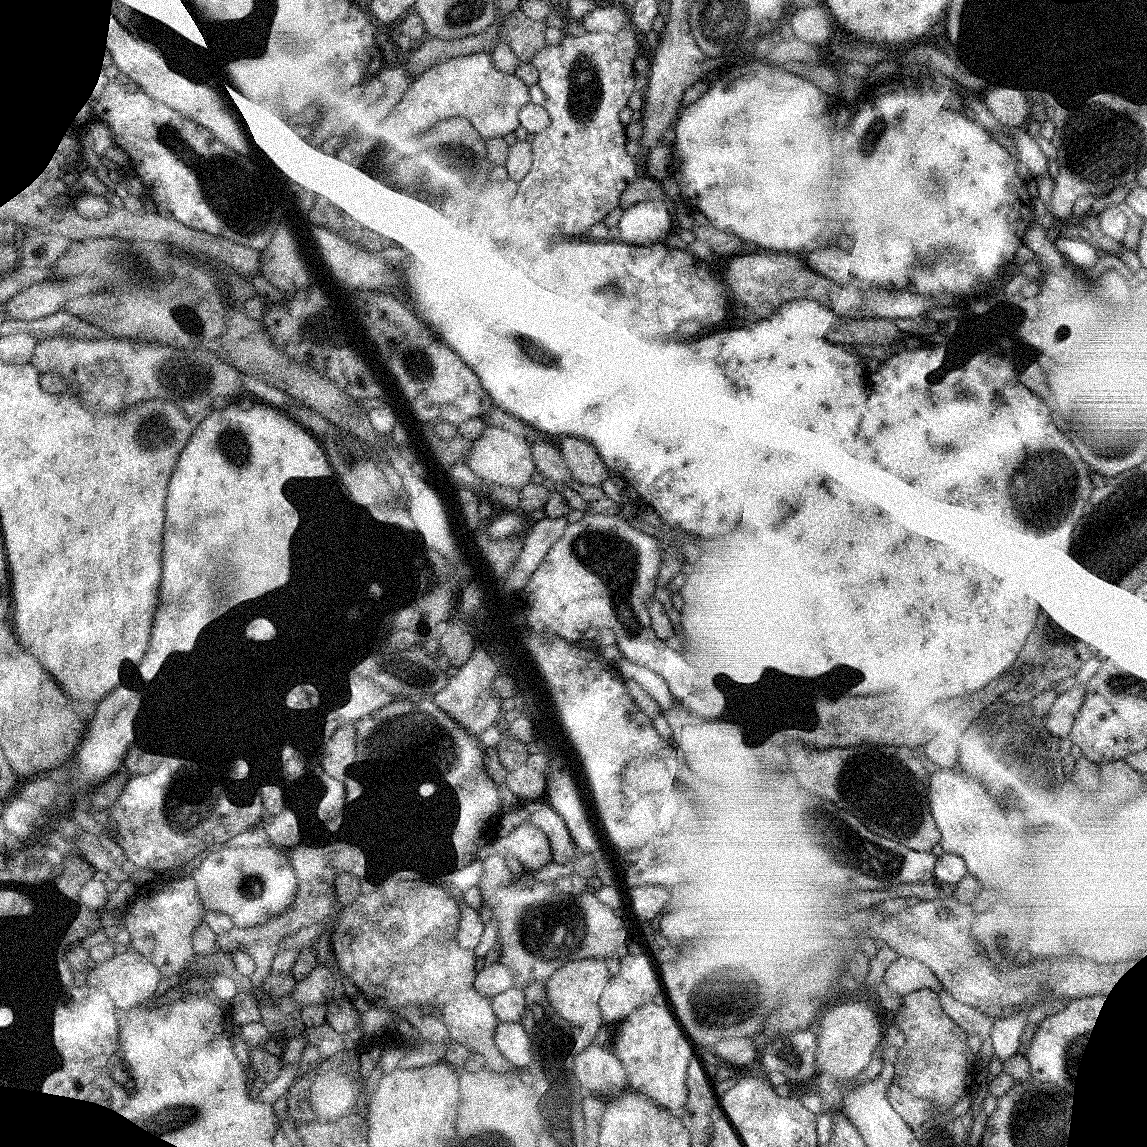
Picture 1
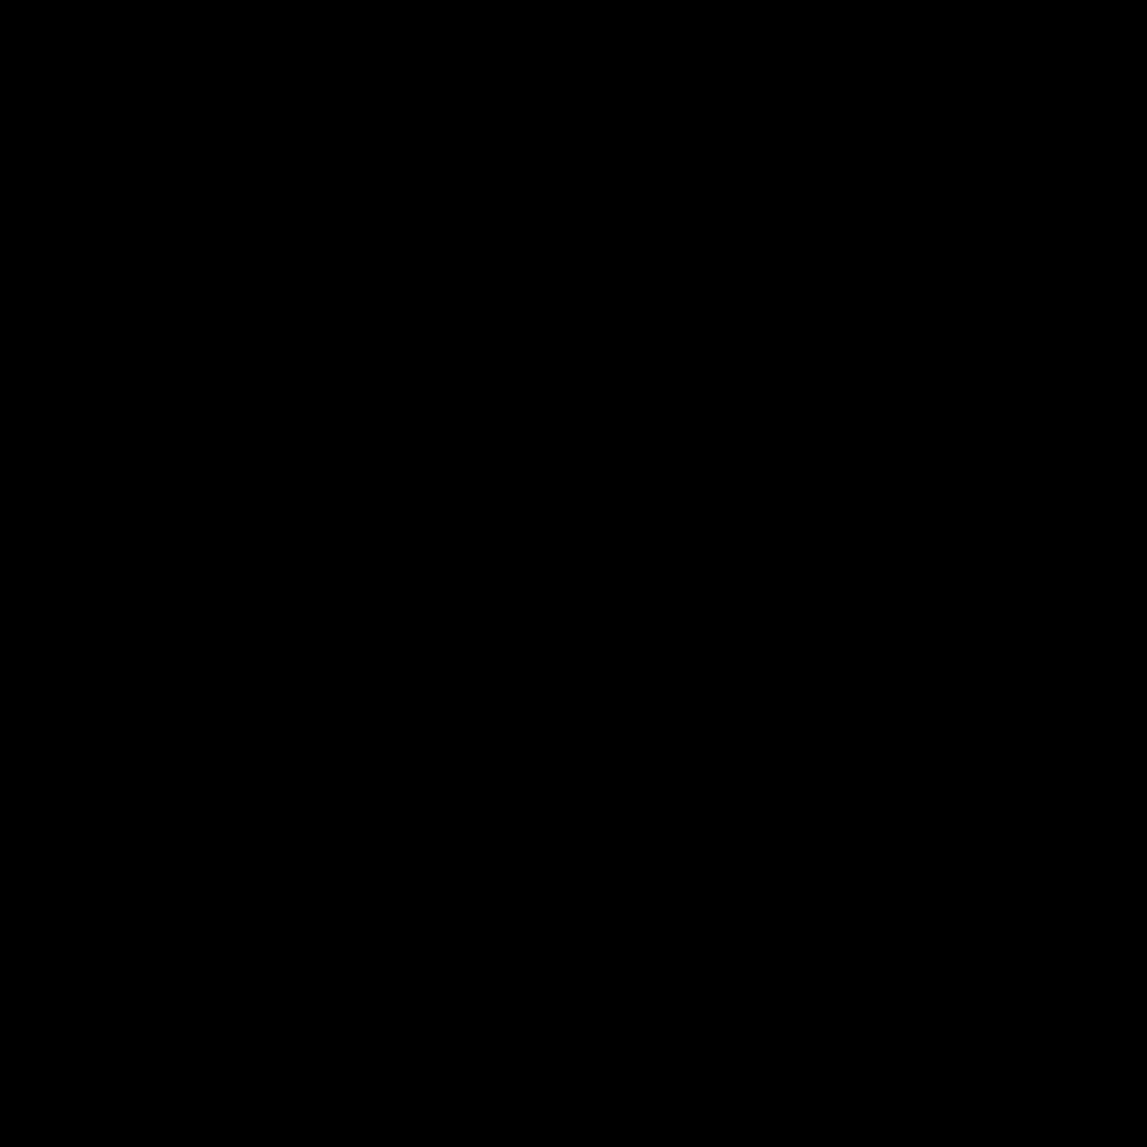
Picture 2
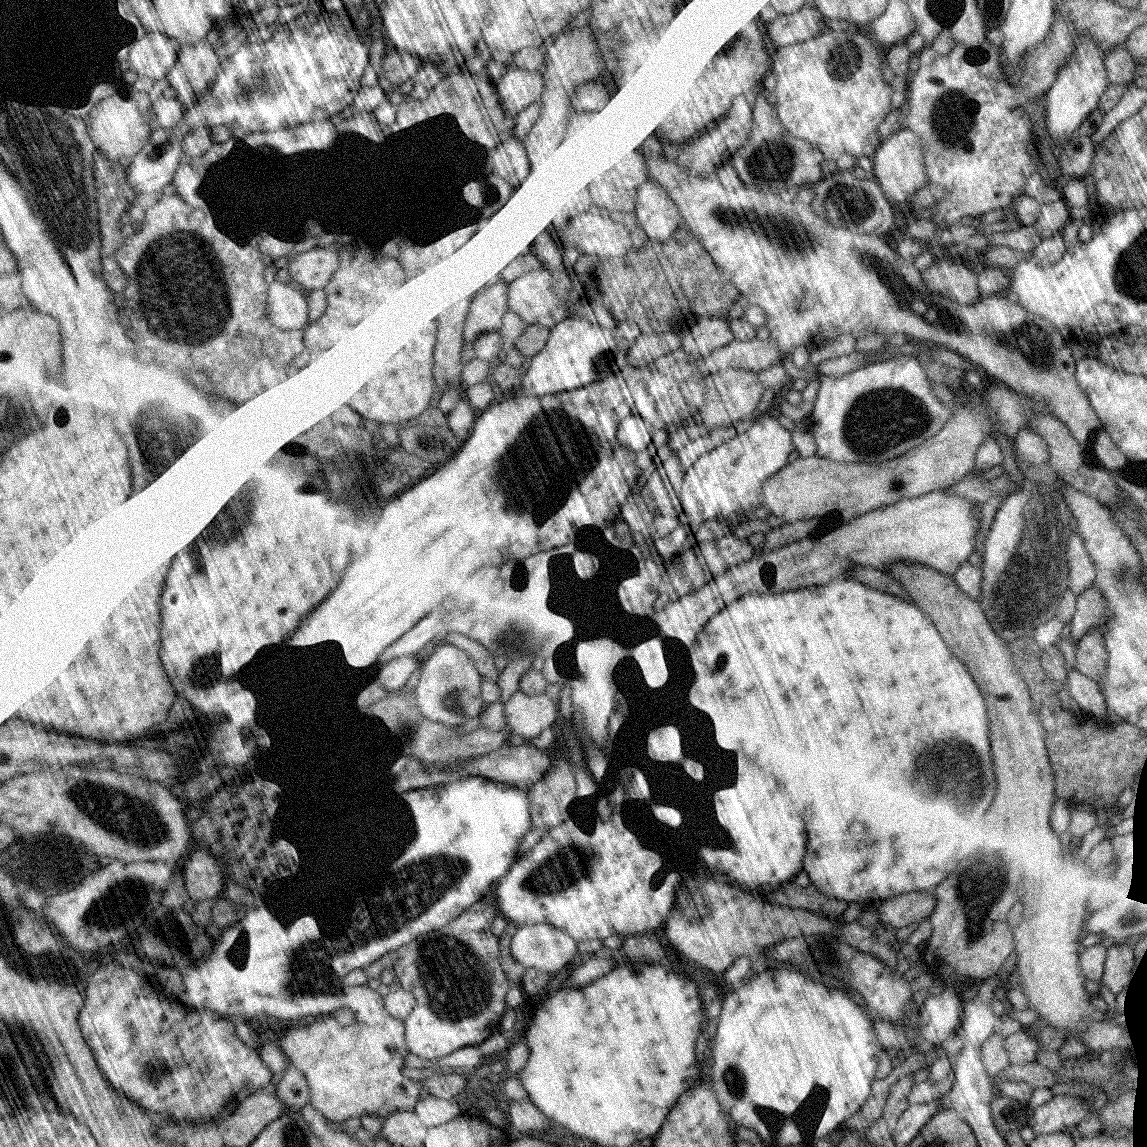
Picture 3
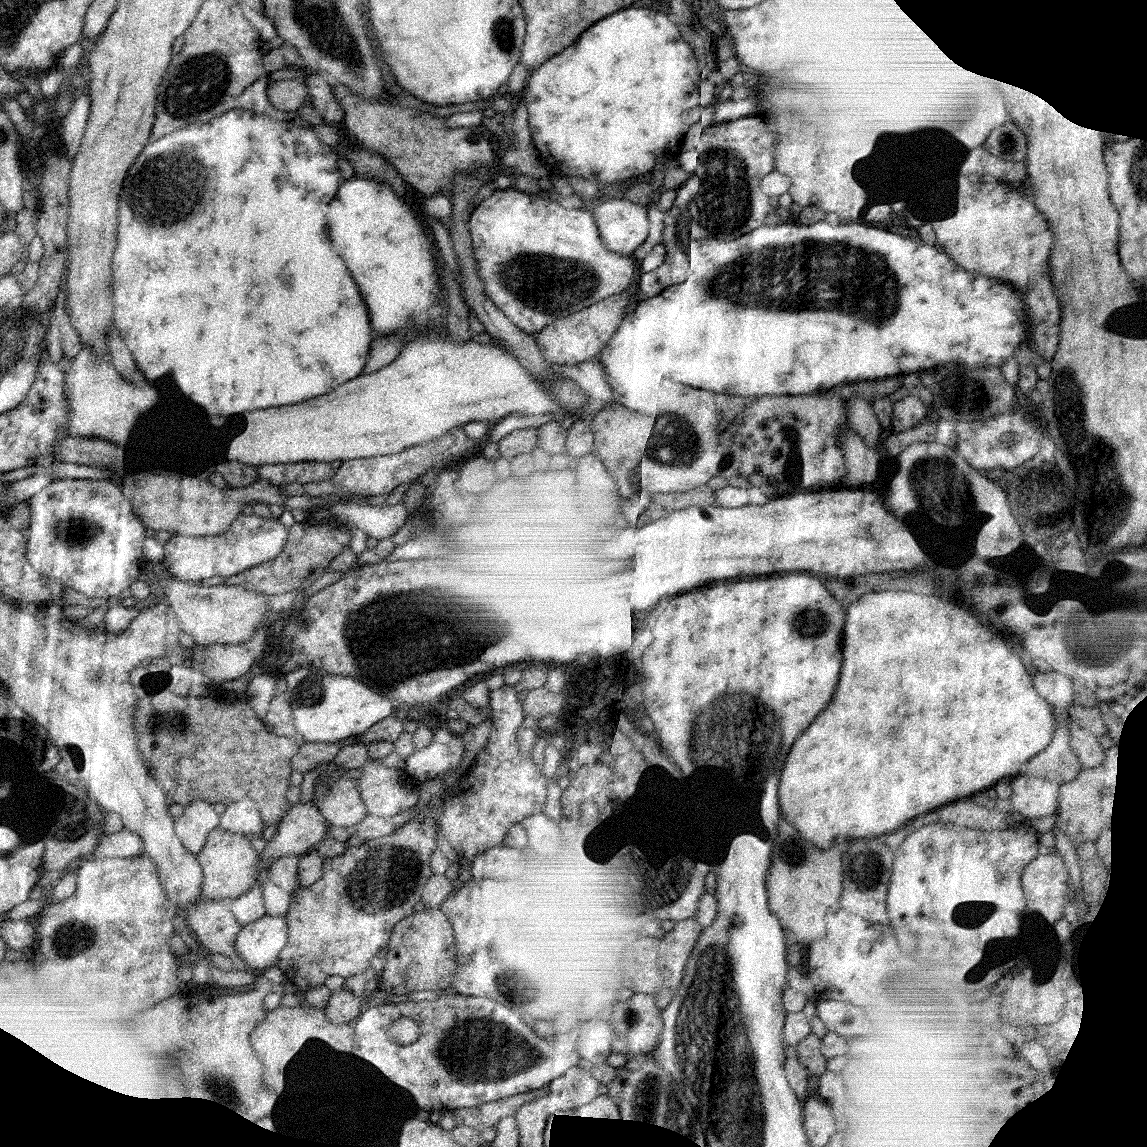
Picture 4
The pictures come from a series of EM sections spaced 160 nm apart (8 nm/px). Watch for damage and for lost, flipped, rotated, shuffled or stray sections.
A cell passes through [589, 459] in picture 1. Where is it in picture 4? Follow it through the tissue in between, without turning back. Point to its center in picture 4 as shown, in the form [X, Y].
[571, 339]

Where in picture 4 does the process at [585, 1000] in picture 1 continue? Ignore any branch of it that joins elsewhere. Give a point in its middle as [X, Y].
[229, 861]

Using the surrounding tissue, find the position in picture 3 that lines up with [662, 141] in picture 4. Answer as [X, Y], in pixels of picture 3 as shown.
[541, 1036]

